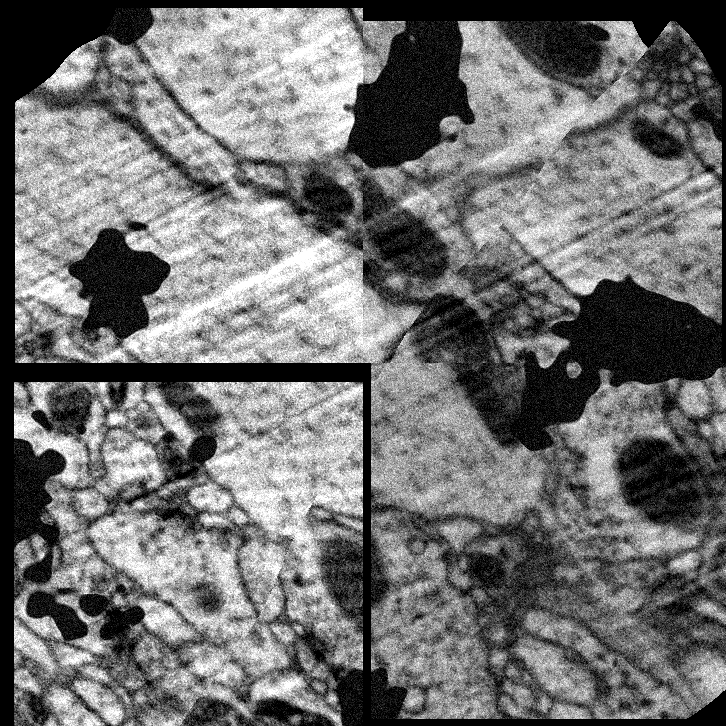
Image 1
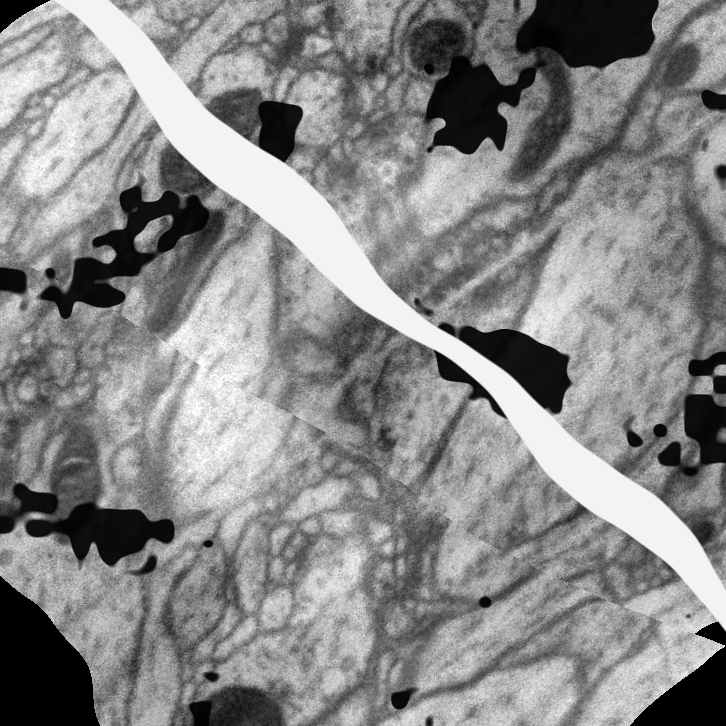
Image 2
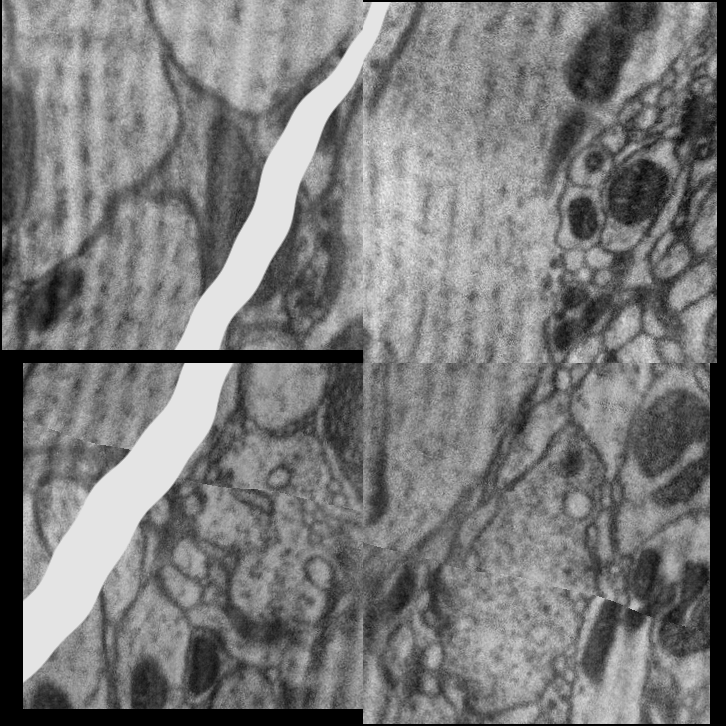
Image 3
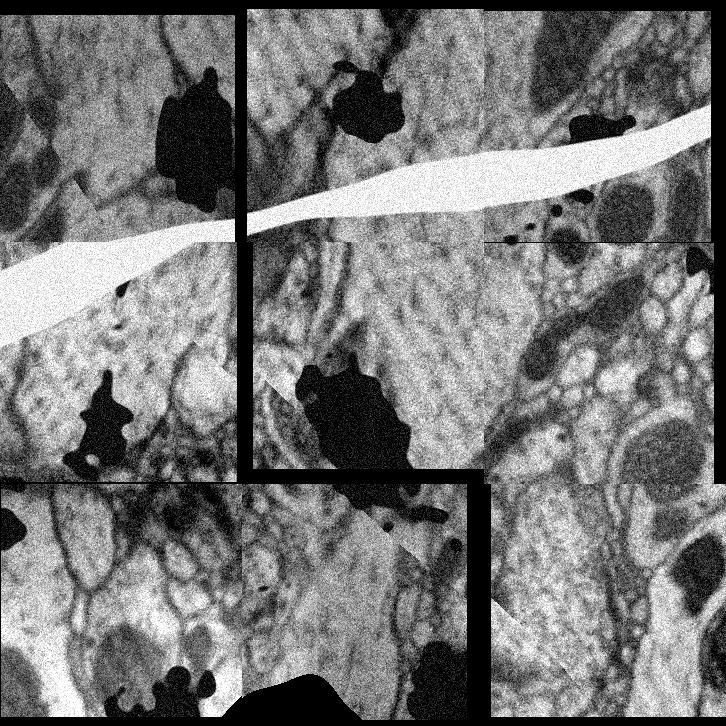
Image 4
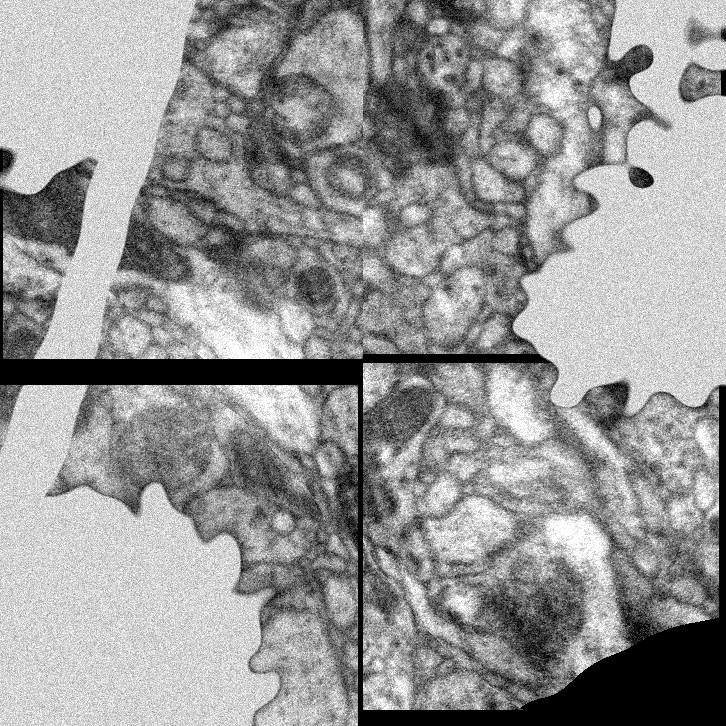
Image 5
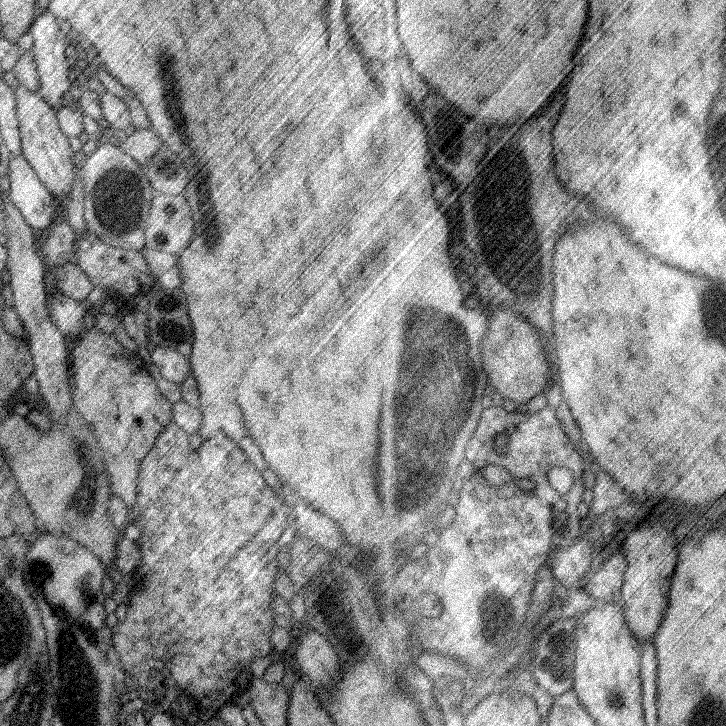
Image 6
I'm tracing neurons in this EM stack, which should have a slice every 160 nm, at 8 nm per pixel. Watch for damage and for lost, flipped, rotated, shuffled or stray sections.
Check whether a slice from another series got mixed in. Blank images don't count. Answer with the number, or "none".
5

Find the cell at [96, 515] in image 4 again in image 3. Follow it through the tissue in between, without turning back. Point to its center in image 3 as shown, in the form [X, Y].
[66, 515]

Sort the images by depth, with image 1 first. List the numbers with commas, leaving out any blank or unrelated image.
1, 6, 3, 4, 2

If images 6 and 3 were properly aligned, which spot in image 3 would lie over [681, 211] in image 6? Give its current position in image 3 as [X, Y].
[59, 216]

